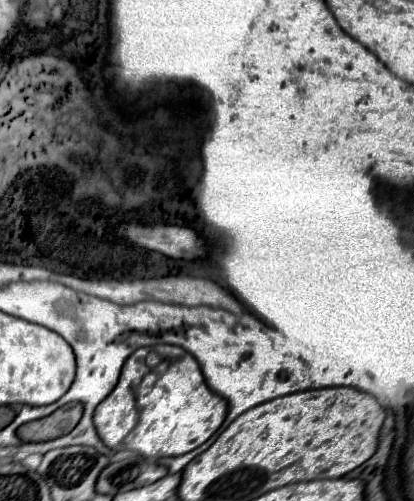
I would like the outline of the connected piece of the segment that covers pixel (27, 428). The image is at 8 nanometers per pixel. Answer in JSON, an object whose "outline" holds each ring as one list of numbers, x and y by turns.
{"outline":[[70,403,70,405,56,409,52,415,48,415,44,419,22,425,16,433,26,443,50,441,50,439,58,439,58,437,70,433,78,425,80,417,82,417,82,405]]}

